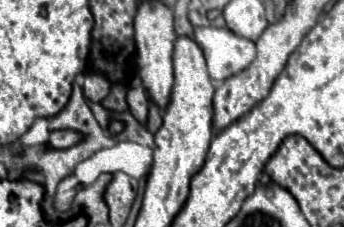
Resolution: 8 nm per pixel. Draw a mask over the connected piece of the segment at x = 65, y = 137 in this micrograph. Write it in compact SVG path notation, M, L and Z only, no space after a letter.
M58 130L58 132L50 132L50 138L48 138L48 148L54 148L54 150L62 150L62 148L70 148L74 146L82 136L78 132L72 132L72 130Z

